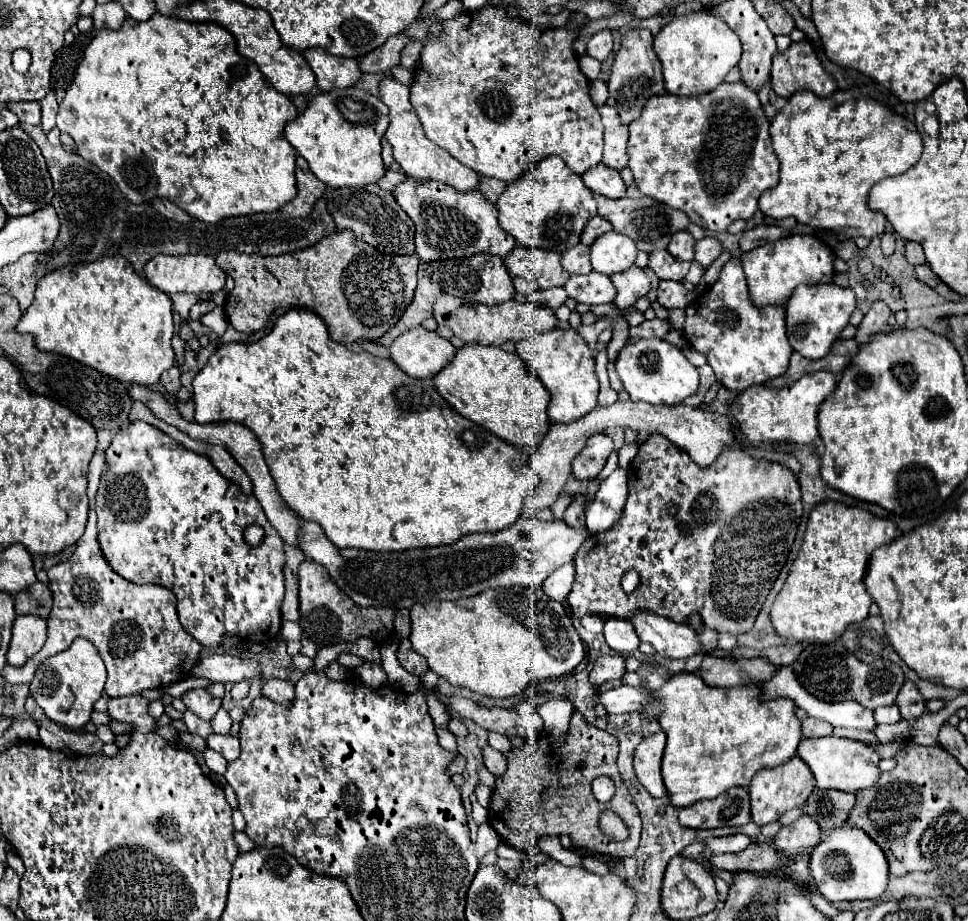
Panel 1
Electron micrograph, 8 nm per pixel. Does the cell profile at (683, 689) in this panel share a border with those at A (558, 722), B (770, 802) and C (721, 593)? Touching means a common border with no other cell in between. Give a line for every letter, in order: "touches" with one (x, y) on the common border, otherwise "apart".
A: apart
B: touches (769, 767)
C: apart

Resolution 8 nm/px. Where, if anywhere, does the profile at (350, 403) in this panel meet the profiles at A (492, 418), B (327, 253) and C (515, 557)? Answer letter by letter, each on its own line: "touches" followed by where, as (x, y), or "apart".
A: touches (473, 421)
B: touches (324, 323)
C: touches (401, 550)

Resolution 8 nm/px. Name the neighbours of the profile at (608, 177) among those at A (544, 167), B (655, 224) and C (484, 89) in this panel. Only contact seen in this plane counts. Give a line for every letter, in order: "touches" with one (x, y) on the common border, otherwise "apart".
A: touches (587, 186)
B: touches (609, 197)
C: touches (590, 168)

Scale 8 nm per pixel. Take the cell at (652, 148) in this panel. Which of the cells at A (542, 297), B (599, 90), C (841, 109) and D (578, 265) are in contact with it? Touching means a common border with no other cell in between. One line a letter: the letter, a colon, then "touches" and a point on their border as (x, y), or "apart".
A: apart
B: apart
C: touches (779, 167)
D: apart

